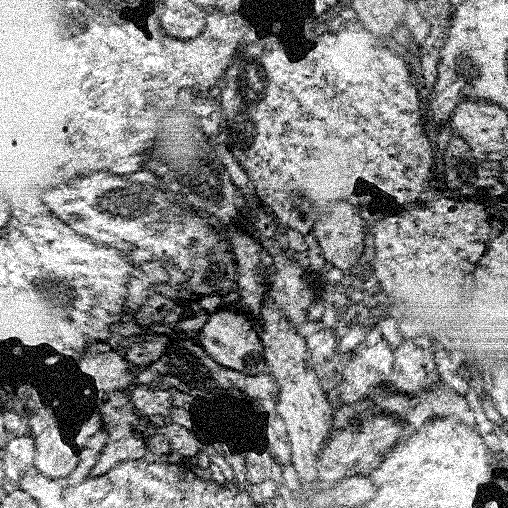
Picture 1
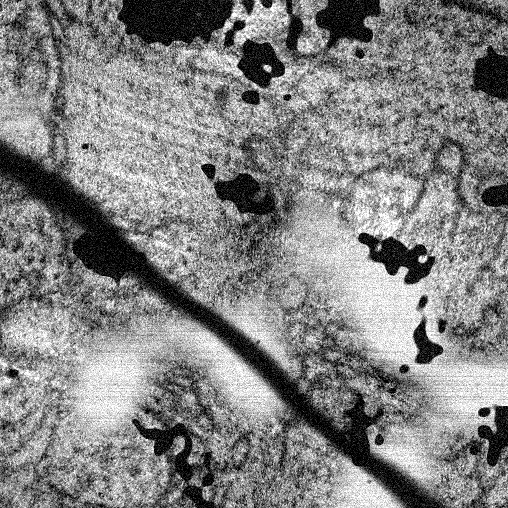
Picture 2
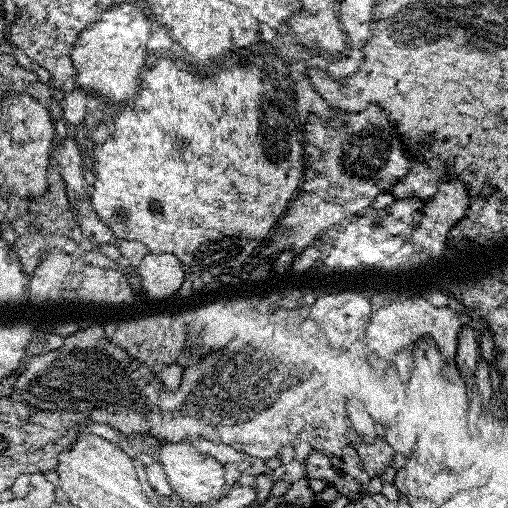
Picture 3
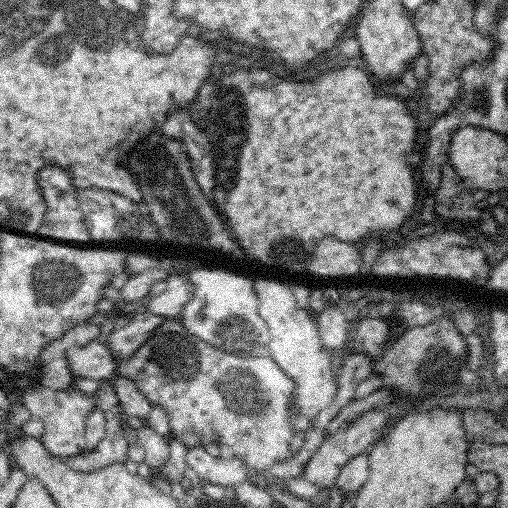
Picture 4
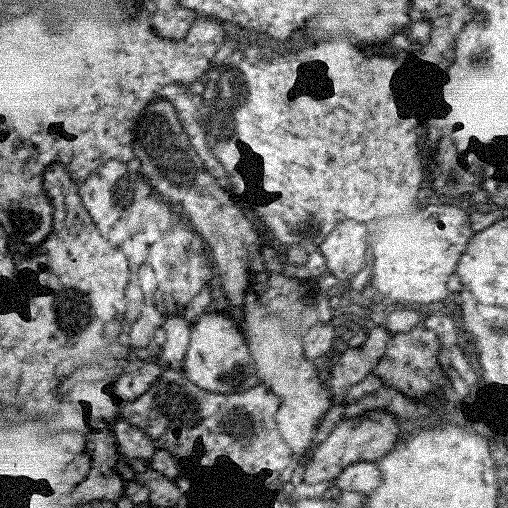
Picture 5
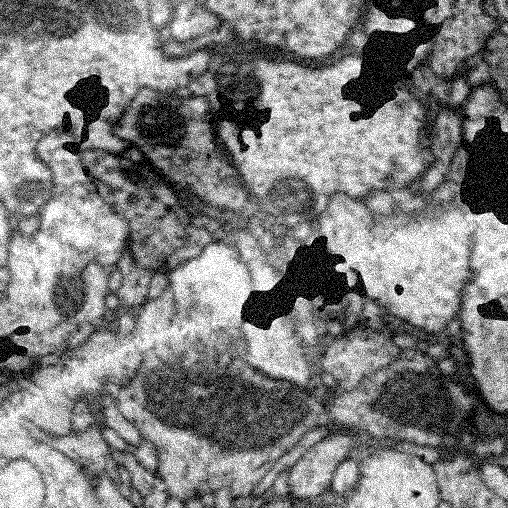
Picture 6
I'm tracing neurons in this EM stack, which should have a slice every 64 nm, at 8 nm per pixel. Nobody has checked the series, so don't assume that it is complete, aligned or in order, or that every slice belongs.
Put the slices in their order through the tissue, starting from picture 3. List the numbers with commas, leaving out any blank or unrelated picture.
3, 6, 4, 5, 1, 2

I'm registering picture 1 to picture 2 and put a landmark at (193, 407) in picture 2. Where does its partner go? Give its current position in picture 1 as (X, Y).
(339, 445)

